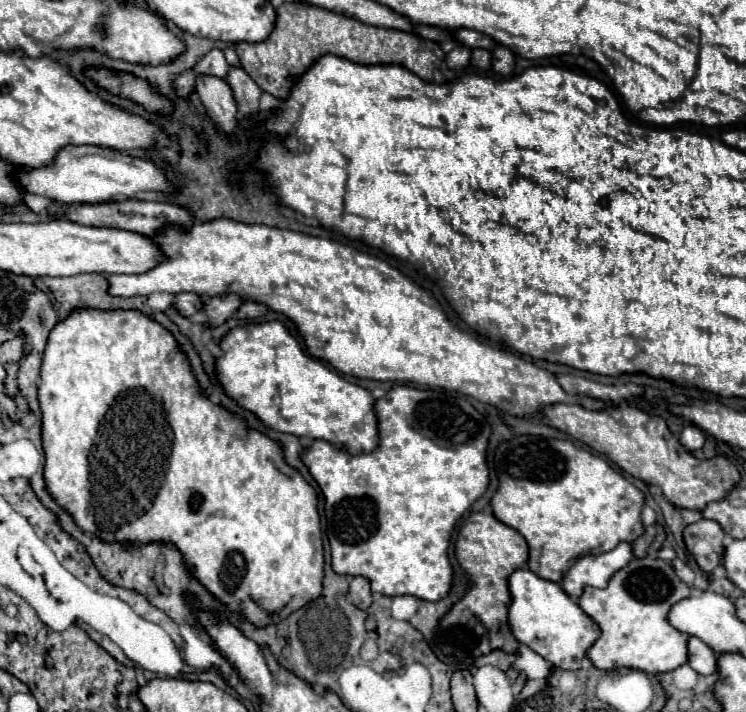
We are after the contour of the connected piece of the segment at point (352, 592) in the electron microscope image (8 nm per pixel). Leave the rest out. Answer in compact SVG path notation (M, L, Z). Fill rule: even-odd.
M356 576L350 580L350 590L348 590L348 596L352 600L352 604L360 610L366 610L370 604L372 604L372 592L370 592L370 584L368 580Z

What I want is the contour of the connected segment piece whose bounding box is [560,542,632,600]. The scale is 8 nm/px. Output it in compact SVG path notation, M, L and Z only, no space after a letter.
M620 542L614 550L602 554L580 556L562 576L560 586L570 598L578 598L584 586L604 588L614 572L624 568L632 560L632 546L628 542Z

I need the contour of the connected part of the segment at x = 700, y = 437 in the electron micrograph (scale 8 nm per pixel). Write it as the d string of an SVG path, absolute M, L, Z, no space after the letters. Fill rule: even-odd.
M688 424L688 426L682 430L682 434L680 434L680 442L682 442L690 452L694 452L694 450L700 450L700 448L704 446L706 434L704 434L700 428L696 428L694 424Z

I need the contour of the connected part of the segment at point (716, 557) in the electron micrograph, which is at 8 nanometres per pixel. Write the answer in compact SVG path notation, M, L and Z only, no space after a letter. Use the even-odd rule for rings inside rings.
M698 520L684 528L684 544L704 572L720 566L720 552L724 552L724 532L714 520Z

